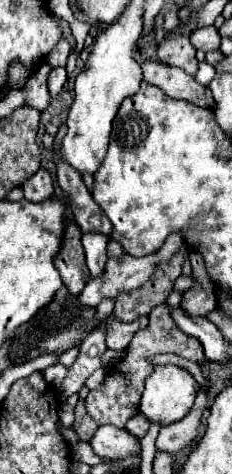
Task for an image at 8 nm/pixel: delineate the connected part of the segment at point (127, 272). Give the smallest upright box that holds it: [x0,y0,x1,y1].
[81,234,183,306]

